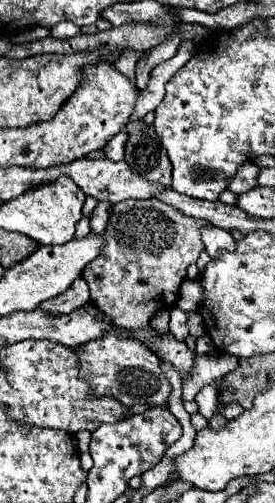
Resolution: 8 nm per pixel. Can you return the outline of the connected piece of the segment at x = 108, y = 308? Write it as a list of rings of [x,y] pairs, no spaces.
[[[127,199],[123,205],[113,205],[109,223],[105,227],[105,239],[107,245],[101,249],[99,257],[95,257],[89,265],[83,269],[83,279],[87,281],[91,289],[91,303],[101,309],[103,313],[113,317],[113,323],[117,327],[123,327],[127,331],[147,329],[149,319],[161,311],[169,309],[177,297],[179,297],[179,285],[187,277],[187,265],[195,263],[199,253],[205,249],[201,241],[201,227],[209,225],[207,221],[193,219],[183,215],[181,211],[169,207],[163,201],[157,199]]]

